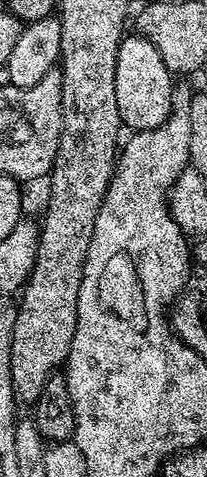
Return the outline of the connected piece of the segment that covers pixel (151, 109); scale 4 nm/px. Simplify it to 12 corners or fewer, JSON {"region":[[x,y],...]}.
{"region":[[141,35],[123,36],[116,107],[127,130],[155,129],[175,78]]}

